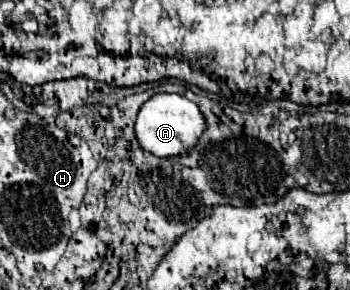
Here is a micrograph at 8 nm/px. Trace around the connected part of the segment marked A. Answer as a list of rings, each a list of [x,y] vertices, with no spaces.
[[[158,93],[150,97],[136,119],[136,139],[140,147],[156,157],[178,157],[190,153],[206,129],[206,119],[196,103],[176,93]]]

